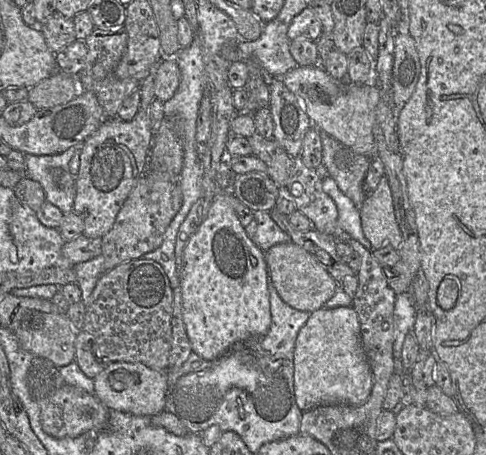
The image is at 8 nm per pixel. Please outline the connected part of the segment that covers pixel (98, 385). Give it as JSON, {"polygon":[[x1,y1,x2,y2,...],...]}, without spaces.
{"polygon":[[111,362,93,379,94,394,109,410,138,416,153,416,165,410,166,371,139,362]]}

